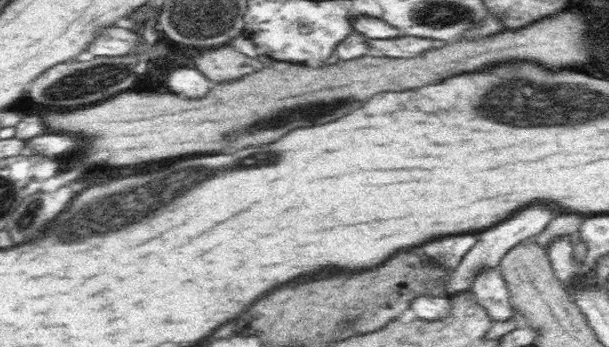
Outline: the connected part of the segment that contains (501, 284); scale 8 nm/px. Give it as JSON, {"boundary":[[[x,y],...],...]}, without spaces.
{"boundary":[[[485,266],[477,270],[471,280],[471,290],[475,292],[477,302],[487,310],[487,316],[493,322],[507,322],[515,314],[511,306],[511,292],[499,268]]]}

